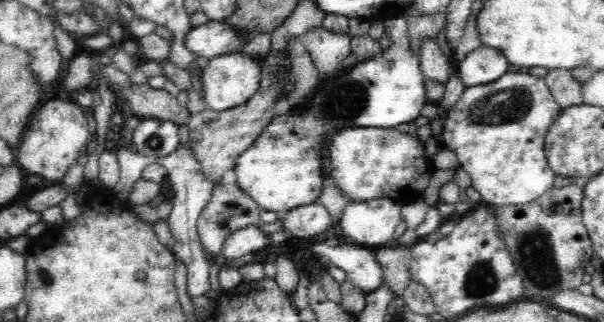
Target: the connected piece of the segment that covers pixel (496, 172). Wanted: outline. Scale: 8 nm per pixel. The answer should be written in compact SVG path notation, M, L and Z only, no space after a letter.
M506 72L503 76L498 77L498 79L493 82L465 87L465 90L461 92L461 96L459 96L459 100L457 100L450 109L451 110L449 110L449 113L445 118L445 122L443 122L443 128L439 135L440 145L452 150L457 155L458 164L463 170L466 170L470 174L472 187L480 193L485 204L488 204L490 207L507 204L527 204L527 202L541 196L542 193L547 192L549 188L553 188L553 182L555 182L553 178L555 178L556 174L551 168L549 168L545 154L544 140L549 128L551 128L553 122L557 120L563 109L553 98L552 91L548 85L545 84L544 78L531 76L531 74L515 74L515 72Z

